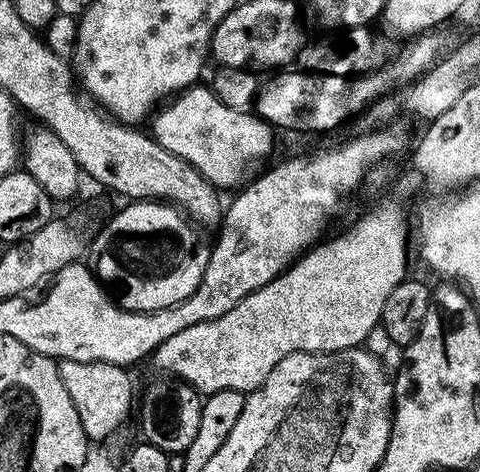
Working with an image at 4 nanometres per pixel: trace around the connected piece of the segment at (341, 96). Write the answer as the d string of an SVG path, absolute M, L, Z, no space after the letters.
M420 35L398 58L387 60L380 69L364 73L360 77L341 77L296 71L278 71L270 82L259 88L256 112L263 121L270 122L275 130L291 129L294 133L326 133L342 125L353 113L361 114L372 102L389 94L389 89L404 87L422 76L434 64L438 53L438 41L434 35Z

